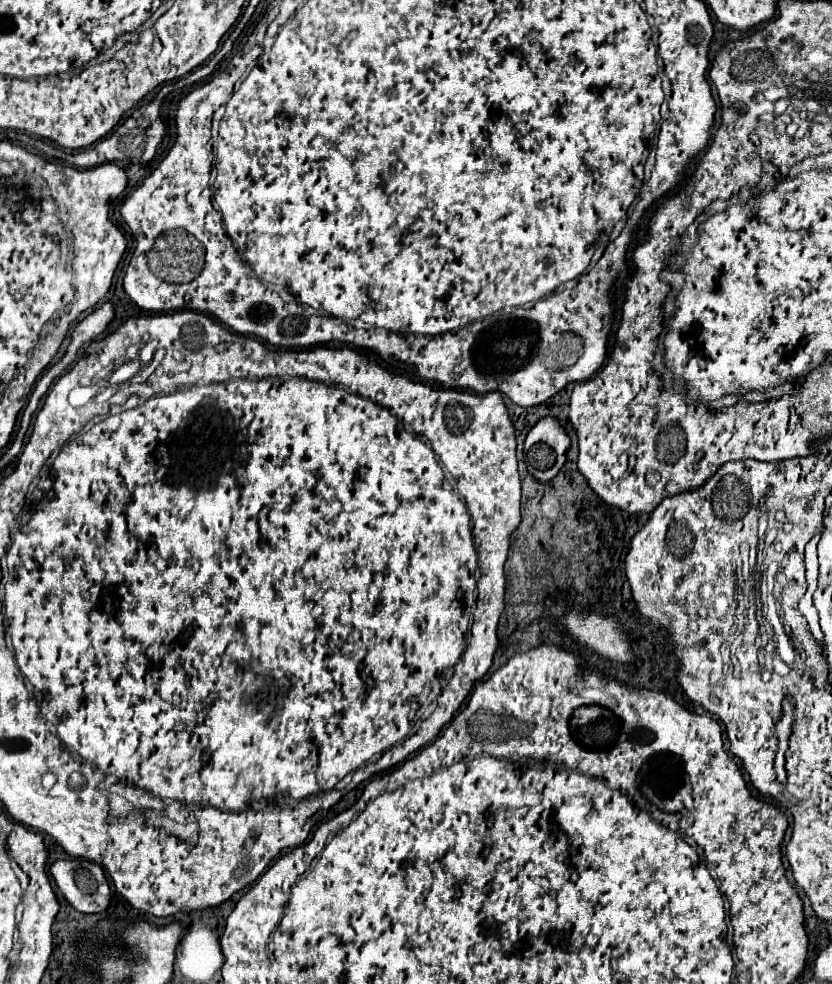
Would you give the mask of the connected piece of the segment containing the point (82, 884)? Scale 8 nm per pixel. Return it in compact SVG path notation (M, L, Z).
M74 859L56 861L50 867L50 873L64 893L66 901L78 913L100 913L110 905L110 887L104 877L104 871L98 863L84 861L76 863Z

